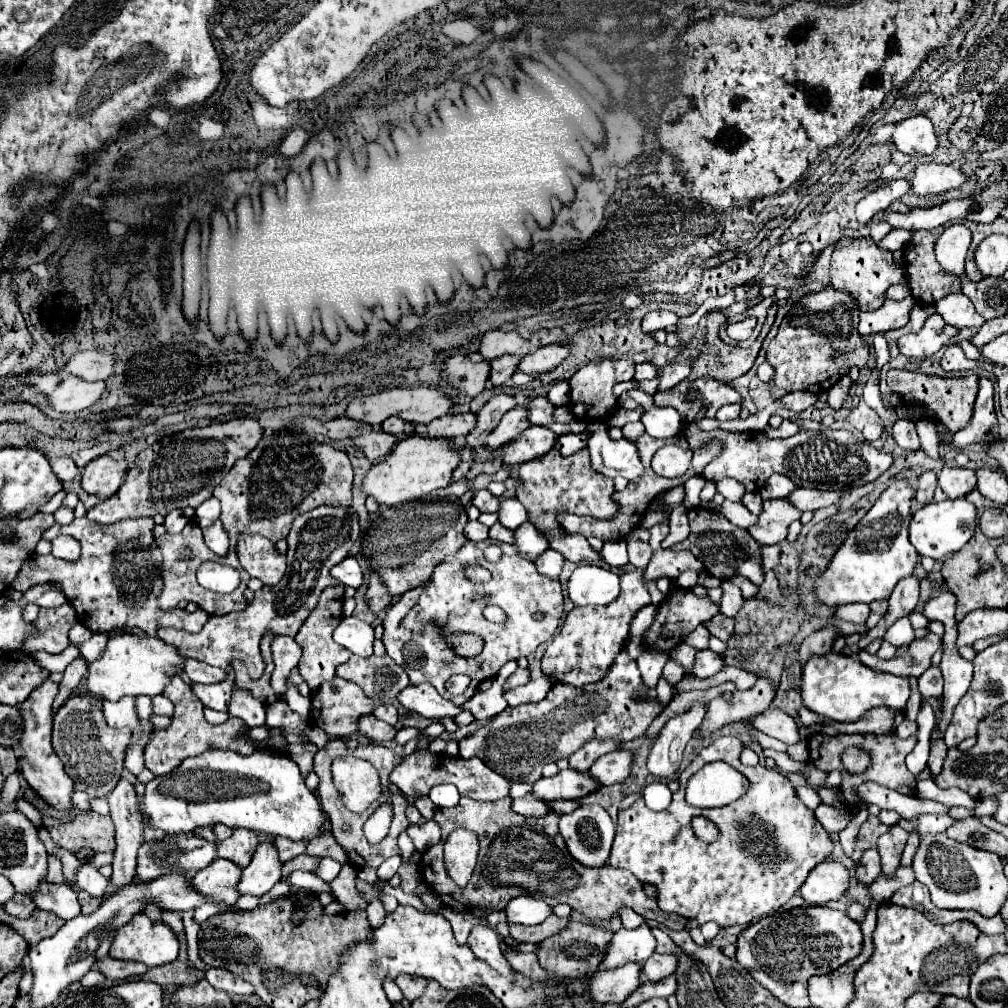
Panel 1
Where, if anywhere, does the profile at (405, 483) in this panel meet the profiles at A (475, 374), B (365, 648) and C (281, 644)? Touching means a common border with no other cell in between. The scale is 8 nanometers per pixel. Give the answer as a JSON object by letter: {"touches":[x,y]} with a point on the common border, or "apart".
{"A":"apart","B":"apart","C":"apart"}

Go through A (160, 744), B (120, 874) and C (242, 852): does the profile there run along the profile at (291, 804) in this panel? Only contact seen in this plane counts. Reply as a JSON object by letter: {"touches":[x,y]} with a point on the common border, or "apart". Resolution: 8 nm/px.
{"A":{"touches":[209,750]},"B":{"touches":[141,813]},"C":{"touches":[246,828]}}

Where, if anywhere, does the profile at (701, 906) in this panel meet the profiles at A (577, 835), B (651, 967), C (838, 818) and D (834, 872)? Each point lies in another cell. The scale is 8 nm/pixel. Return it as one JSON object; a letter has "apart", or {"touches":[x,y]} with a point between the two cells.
{"A":{"touches":[613,841]},"B":"apart","C":{"touches":[822,825]},"D":{"touches":[809,873]}}

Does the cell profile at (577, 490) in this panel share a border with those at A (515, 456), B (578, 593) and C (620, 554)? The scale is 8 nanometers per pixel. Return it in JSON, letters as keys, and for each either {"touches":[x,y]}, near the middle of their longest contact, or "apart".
{"A":{"touches":[536,457]},"B":{"touches":[589,562]},"C":{"touches":[601,557]}}

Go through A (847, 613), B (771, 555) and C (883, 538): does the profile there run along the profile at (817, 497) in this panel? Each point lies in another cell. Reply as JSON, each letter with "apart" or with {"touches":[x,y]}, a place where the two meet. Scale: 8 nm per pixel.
{"A":"apart","B":"apart","C":"apart"}

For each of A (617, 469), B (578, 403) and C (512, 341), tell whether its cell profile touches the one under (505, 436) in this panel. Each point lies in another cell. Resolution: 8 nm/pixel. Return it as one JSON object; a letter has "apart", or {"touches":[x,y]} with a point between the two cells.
{"A":"apart","B":"apart","C":"apart"}

